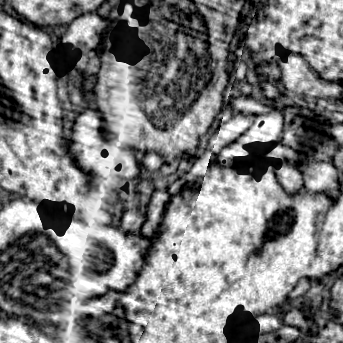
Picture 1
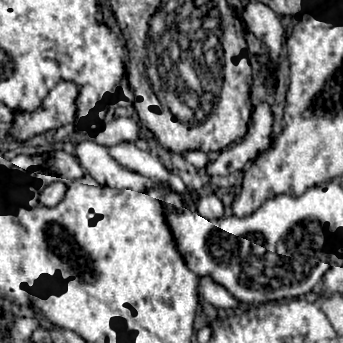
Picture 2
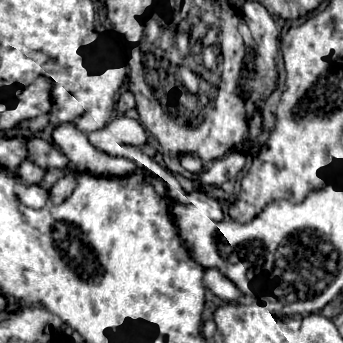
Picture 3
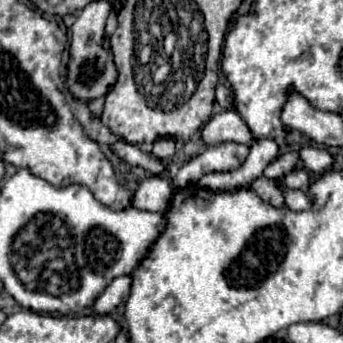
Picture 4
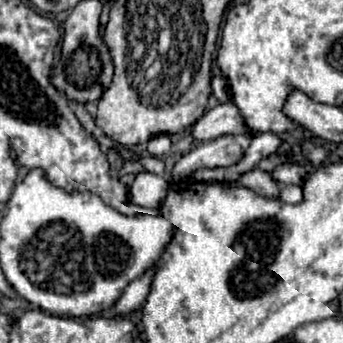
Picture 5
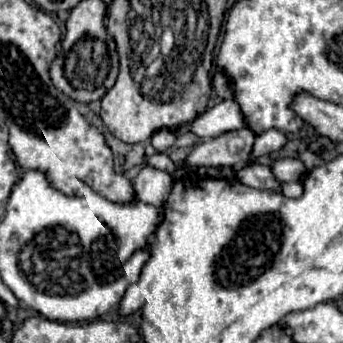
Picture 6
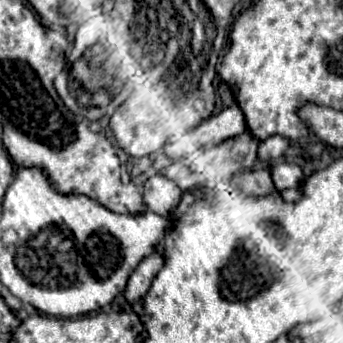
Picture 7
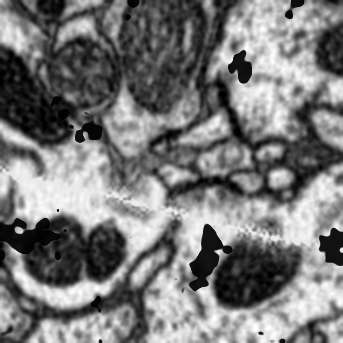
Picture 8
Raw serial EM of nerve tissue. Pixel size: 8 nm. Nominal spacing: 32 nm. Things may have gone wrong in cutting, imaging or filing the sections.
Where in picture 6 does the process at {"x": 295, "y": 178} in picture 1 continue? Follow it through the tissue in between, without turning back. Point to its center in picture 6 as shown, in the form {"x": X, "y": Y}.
{"x": 255, "y": 176}

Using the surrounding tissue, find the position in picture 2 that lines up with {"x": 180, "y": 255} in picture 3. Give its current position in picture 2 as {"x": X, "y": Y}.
{"x": 174, "y": 260}

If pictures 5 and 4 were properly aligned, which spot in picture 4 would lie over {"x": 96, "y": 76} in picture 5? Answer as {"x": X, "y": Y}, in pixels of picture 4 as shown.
{"x": 103, "y": 79}

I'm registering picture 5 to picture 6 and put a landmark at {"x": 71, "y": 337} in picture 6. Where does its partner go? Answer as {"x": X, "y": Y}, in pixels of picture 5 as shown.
{"x": 74, "y": 334}

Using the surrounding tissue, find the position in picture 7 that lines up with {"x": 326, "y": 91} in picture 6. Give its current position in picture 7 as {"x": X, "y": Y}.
{"x": 326, "y": 96}

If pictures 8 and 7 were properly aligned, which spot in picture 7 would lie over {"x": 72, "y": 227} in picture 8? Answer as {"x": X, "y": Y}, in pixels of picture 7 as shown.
{"x": 64, "y": 231}

